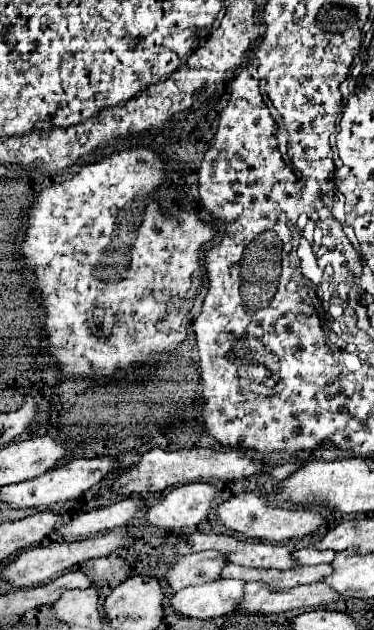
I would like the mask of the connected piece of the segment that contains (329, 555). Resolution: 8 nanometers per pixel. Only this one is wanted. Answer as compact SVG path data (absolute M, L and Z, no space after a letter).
M312 546L308 548L300 548L300 550L295 550L292 552L296 562L300 565L316 565L320 562L332 562L336 552L332 550L316 550Z

